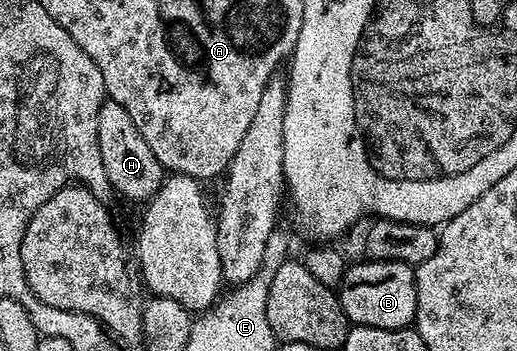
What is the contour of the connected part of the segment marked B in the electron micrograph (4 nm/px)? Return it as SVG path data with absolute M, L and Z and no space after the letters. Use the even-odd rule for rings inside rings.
M361 260L347 265L342 285L337 287L338 301L346 317L356 326L372 328L407 329L416 316L418 293L414 279L415 267L402 262L373 262Z

